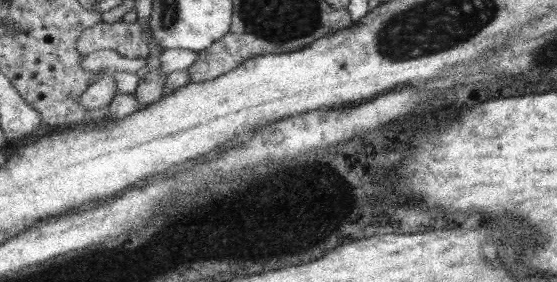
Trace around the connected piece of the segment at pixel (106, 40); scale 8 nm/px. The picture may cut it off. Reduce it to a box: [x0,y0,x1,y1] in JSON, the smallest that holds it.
[77,21,159,59]

